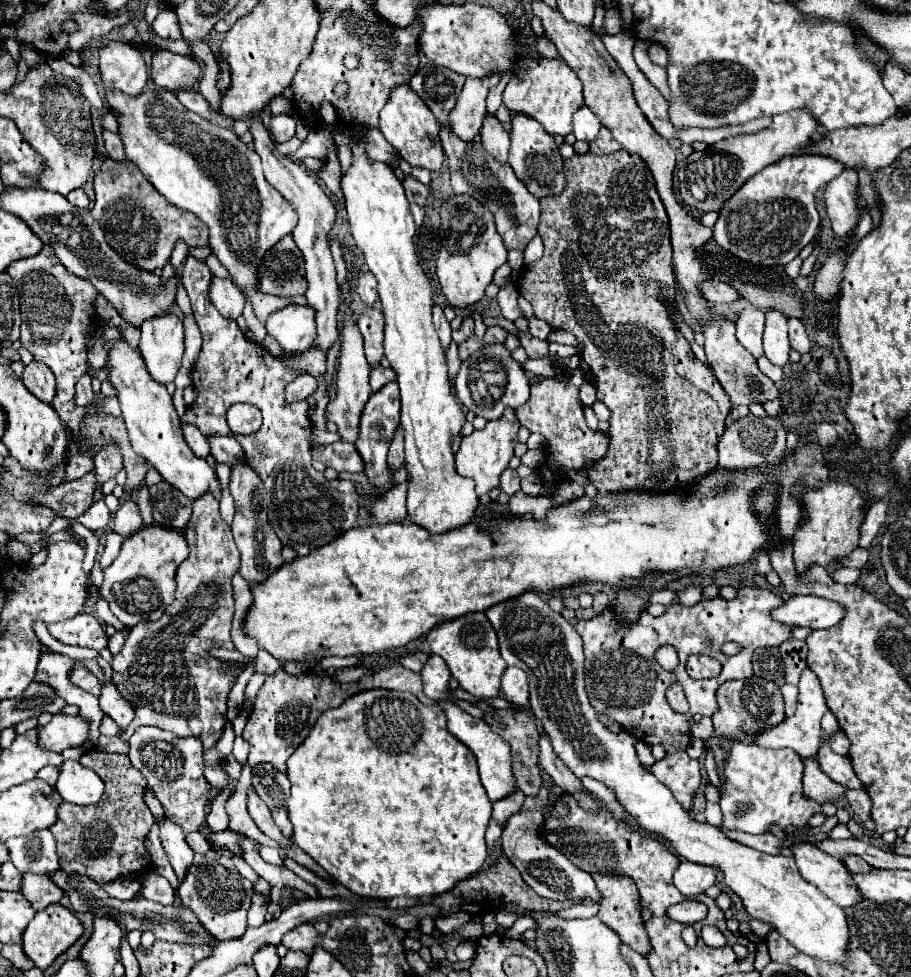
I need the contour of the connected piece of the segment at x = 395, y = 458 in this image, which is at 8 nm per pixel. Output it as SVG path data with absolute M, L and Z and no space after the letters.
M397 429L397 431L395 431L395 437L393 437L393 443L391 443L391 447L389 447L389 457L387 457L391 469L399 469L399 467L403 465L403 455L405 455L405 453L403 453L403 443L405 443L403 429Z

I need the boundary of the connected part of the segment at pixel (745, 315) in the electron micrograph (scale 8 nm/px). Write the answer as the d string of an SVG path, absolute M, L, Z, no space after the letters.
M747 307L739 313L737 339L749 353L753 353L755 359L759 359L763 355L763 347L761 347L763 329L765 329L765 311L763 309Z

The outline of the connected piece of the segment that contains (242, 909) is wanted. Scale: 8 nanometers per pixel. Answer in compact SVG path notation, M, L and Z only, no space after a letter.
M209 849L203 855L195 855L195 863L189 867L189 873L183 877L177 893L183 901L185 907L189 907L197 921L205 925L207 933L215 937L217 941L229 941L241 937L247 929L247 911L251 907L251 897L253 897L253 885L247 881L233 861L229 857L223 857Z

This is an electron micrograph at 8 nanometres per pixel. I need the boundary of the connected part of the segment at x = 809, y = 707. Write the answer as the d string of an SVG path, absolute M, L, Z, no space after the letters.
M805 669L801 673L801 679L799 679L799 703L797 703L795 715L787 717L781 725L777 725L773 729L767 729L759 735L753 735L751 739L759 747L769 747L769 749L789 747L801 757L813 757L813 755L817 755L817 749L821 747L821 719L827 711L829 709L827 709L827 703L825 703L825 697L823 697L823 689L817 681L817 675L813 675L811 669Z

